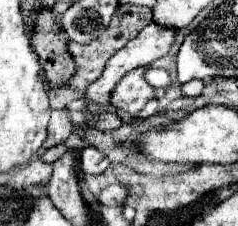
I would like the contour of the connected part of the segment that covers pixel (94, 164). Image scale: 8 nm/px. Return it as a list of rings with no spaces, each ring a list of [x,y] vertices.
[[[86,146],[80,158],[80,168],[84,174],[102,174],[104,168],[110,166],[110,160],[98,152],[94,146]]]

